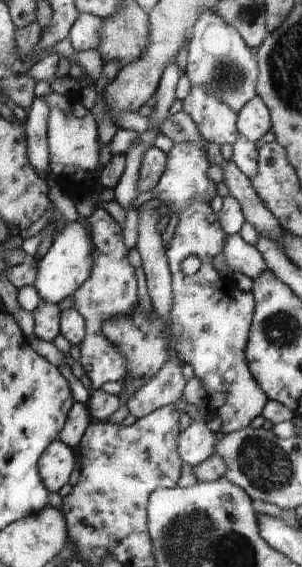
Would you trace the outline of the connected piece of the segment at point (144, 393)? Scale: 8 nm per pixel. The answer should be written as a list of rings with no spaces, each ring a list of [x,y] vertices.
[[[171,354],[170,359],[161,367],[161,371],[127,399],[125,404],[130,415],[140,419],[158,408],[178,401],[186,385],[182,377],[182,366],[182,363]]]

